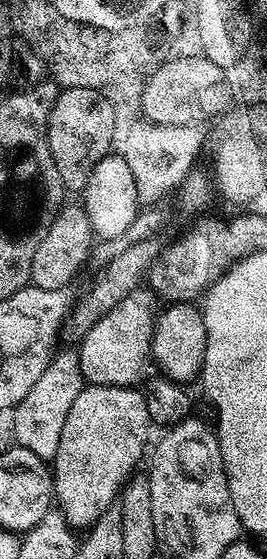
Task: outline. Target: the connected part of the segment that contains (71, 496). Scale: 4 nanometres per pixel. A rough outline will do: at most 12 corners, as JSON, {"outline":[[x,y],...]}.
{"outline":[[88,384],[66,415],[54,502],[91,527],[144,449],[139,389]]}

